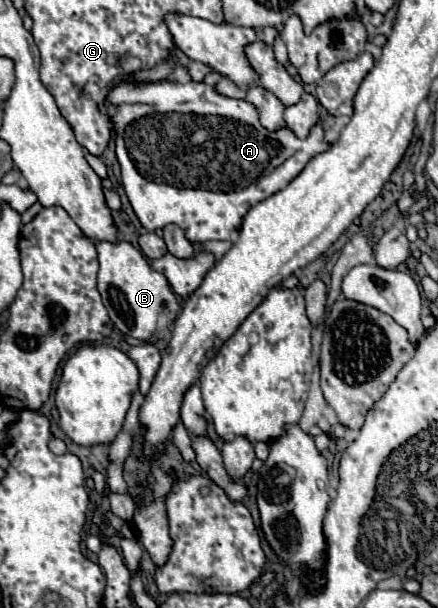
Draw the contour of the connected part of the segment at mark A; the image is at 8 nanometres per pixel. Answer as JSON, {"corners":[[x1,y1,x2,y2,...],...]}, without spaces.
{"corners":[[120,82,108,92,104,106,114,124,122,186,138,220,150,232,156,232,166,224,178,224,194,244,232,240,234,232,240,230,248,208,288,186,310,158,328,148,322,118,310,128,306,138,296,138,290,128,270,132,260,124,254,104,222,96,215,86,204,82]]}

